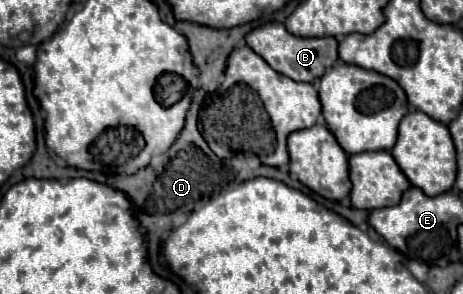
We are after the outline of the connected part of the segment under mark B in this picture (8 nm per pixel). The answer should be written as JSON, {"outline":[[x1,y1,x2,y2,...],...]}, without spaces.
{"outline":[[266,23,246,35,246,43,278,73,306,83,318,83,318,79,338,61,336,37,296,37,282,23]]}

